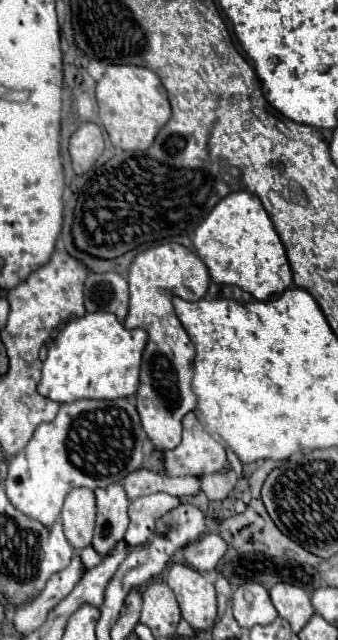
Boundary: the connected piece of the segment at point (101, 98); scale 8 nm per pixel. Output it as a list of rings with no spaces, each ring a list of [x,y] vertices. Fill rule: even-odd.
[[[108,65],[96,85],[100,119],[114,147],[124,151],[144,151],[154,143],[156,133],[168,123],[172,111],[168,95],[158,75],[138,65]]]

